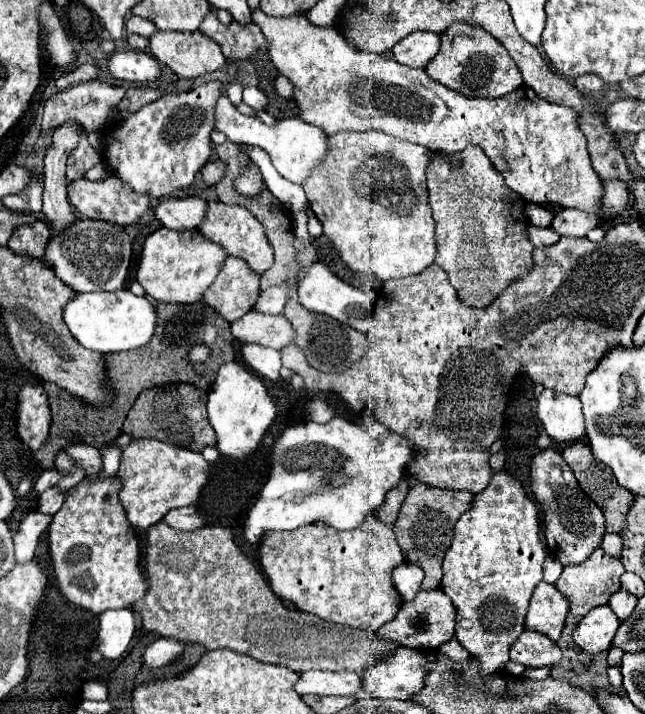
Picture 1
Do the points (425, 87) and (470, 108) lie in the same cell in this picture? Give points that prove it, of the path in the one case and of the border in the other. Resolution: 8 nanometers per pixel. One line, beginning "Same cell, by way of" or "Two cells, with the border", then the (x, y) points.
Same cell, by way of (448, 96)

